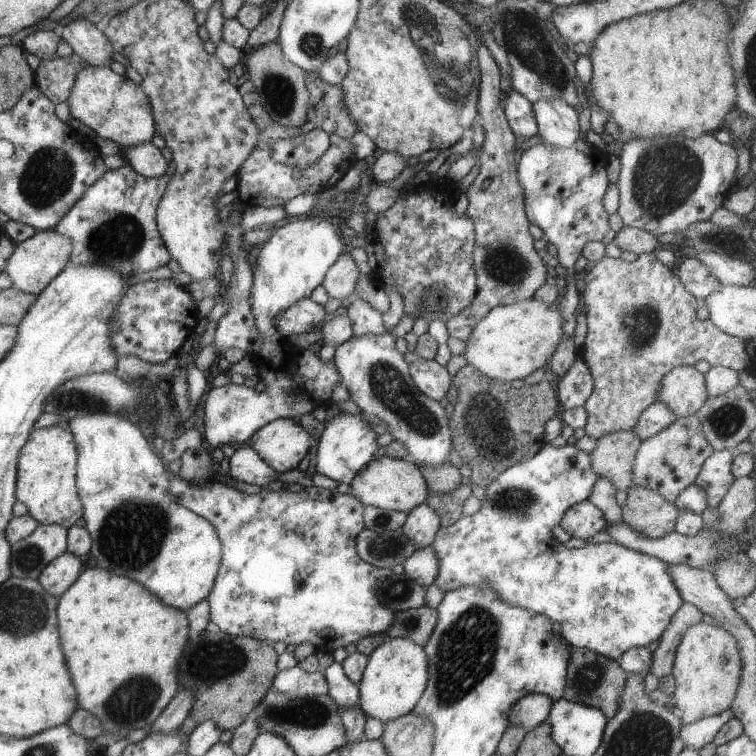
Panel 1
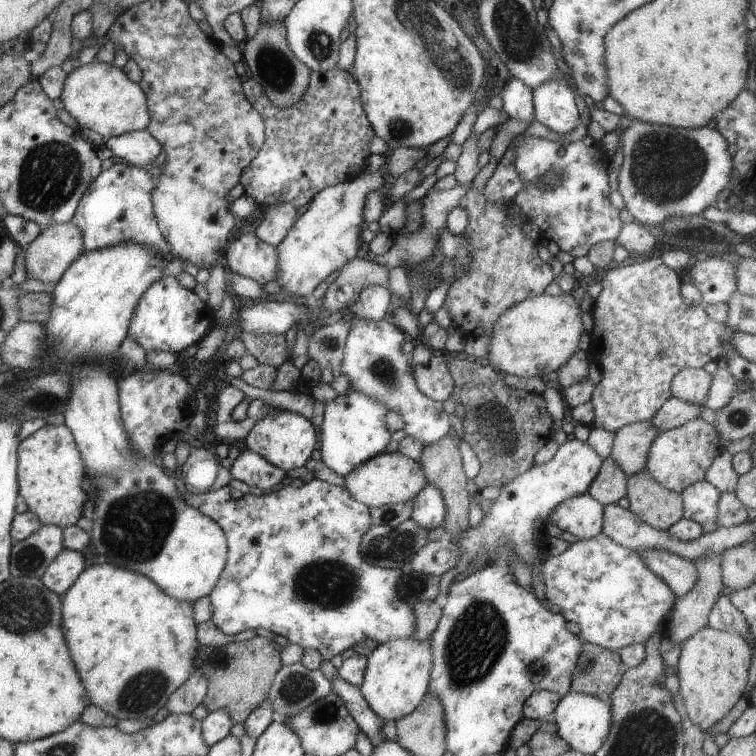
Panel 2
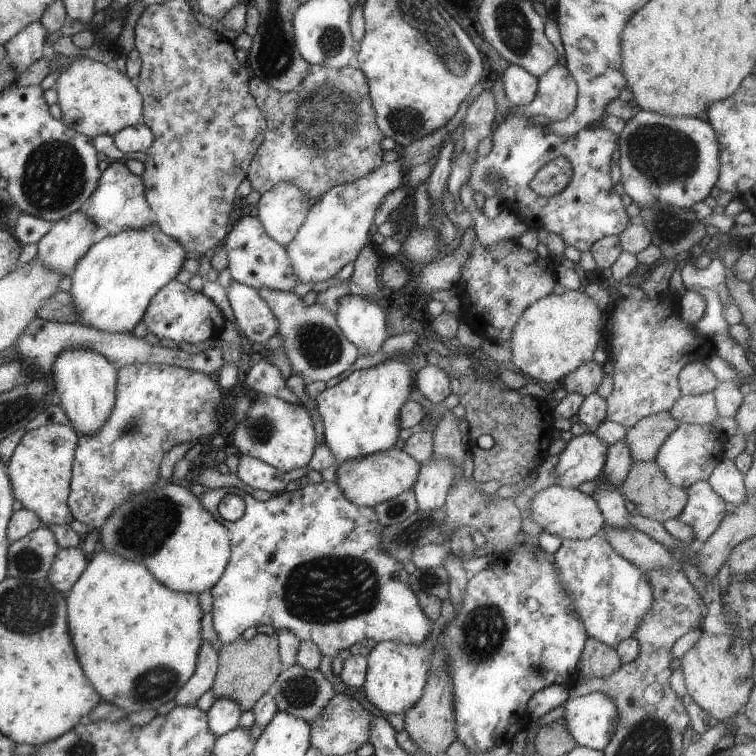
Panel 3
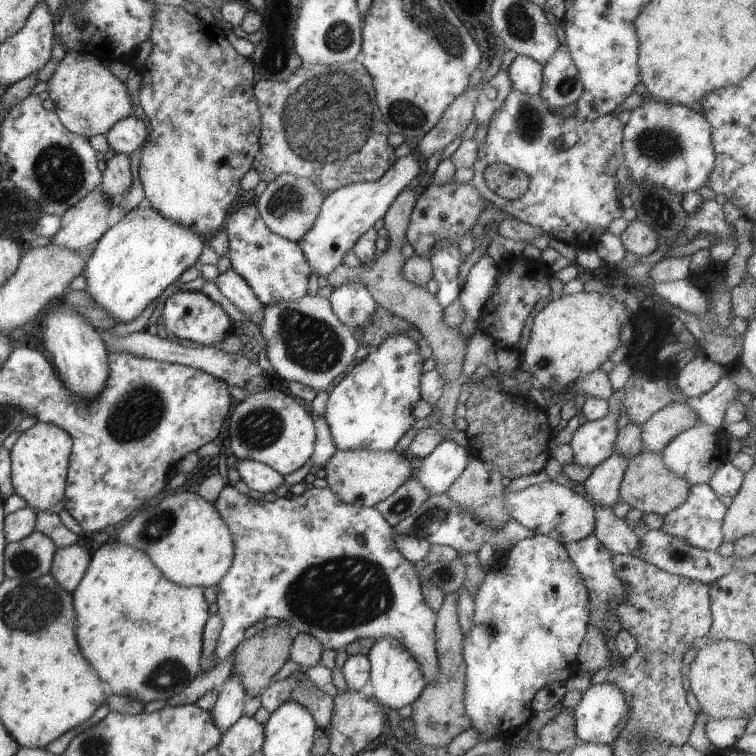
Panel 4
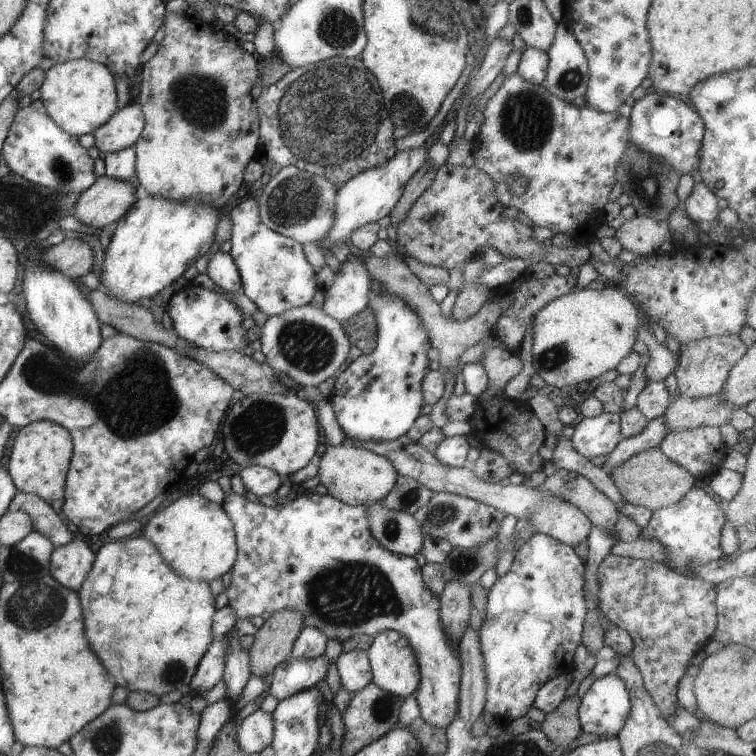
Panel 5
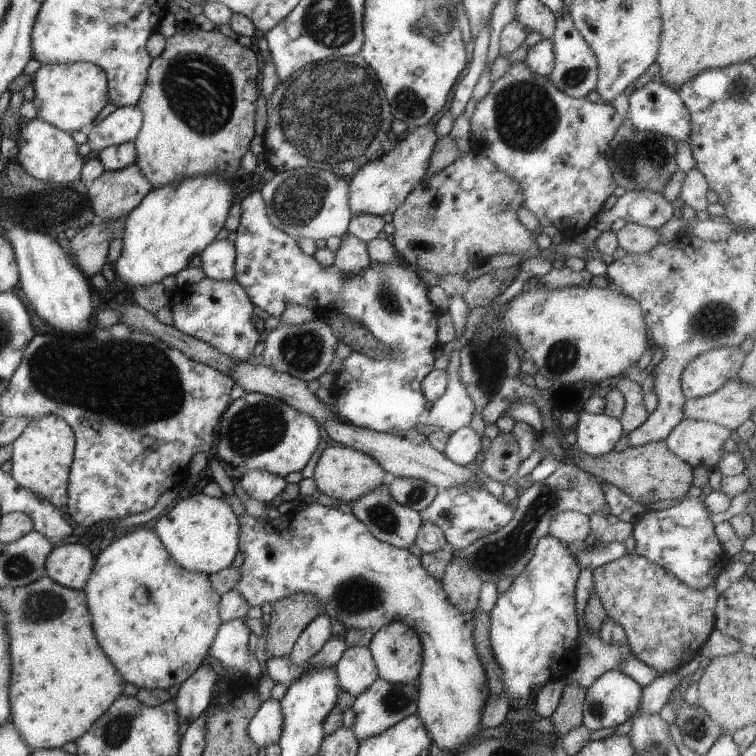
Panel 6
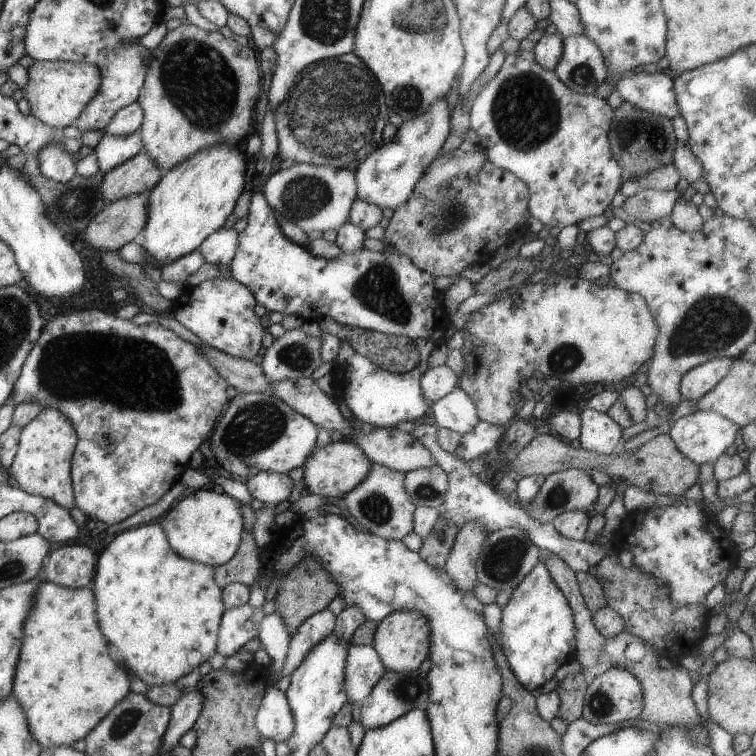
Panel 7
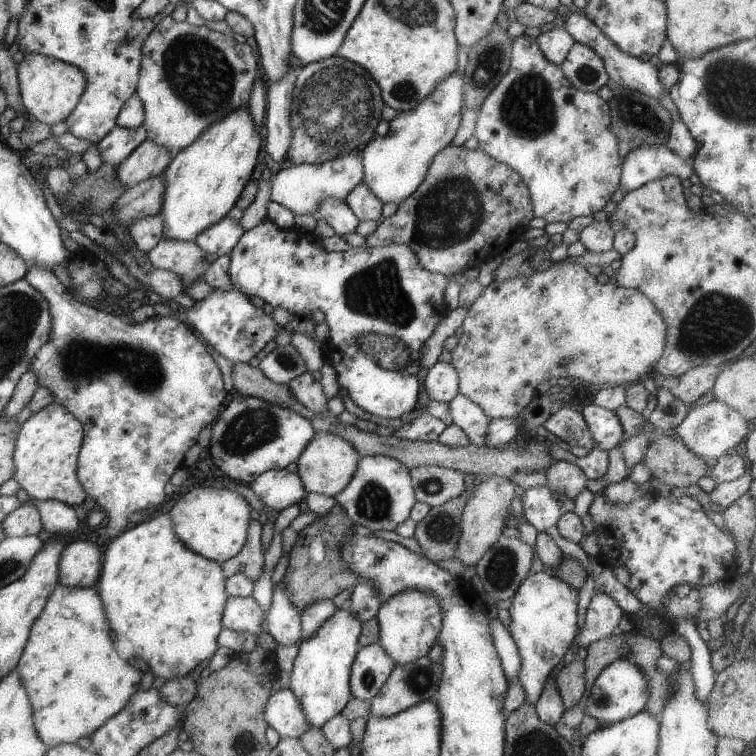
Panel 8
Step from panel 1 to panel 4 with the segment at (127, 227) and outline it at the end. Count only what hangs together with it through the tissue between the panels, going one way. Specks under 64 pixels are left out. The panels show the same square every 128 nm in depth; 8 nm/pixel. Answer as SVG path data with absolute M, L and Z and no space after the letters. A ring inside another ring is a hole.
M110 153L101 172L99 190L113 205L117 205L121 194L125 194L126 189L132 185L129 156L130 154Z

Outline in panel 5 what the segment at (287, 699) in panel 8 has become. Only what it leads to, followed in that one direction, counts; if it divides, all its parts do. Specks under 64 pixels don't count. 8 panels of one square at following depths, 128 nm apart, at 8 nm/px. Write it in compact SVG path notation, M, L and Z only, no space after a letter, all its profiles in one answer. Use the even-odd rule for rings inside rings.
M259 708L241 719L237 732L235 732L235 744L243 754L258 753L271 744L273 738L273 718L271 712L263 712Z

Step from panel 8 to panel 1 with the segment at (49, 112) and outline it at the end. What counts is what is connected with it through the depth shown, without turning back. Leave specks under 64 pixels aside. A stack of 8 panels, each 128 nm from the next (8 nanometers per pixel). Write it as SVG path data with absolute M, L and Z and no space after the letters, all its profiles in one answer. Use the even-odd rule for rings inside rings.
M87 65L75 74L67 98L69 114L89 126L96 136L112 140L120 146L149 142L155 135L155 122L140 85L125 75L114 73L109 66Z

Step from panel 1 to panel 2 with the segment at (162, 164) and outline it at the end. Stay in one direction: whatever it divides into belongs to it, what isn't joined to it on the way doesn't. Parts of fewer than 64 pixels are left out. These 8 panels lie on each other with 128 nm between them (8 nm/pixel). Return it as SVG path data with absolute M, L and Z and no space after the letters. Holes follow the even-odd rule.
M146 129L109 138L105 140L104 145L111 151L112 159L119 160L137 169L144 169L150 166L161 150L160 144Z

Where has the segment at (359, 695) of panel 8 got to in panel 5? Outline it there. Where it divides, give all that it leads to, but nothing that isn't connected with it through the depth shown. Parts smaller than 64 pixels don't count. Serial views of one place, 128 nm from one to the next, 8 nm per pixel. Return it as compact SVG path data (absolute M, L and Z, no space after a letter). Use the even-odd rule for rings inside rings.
M363 650L342 651L335 662L340 686L355 694L372 682L368 654Z

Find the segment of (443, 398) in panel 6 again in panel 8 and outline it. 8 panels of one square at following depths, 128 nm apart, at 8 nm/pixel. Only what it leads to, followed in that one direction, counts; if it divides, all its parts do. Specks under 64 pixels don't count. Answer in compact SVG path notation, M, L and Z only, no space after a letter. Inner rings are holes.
M459 393L448 404L451 424L465 432L471 445L485 447L489 418L483 414L481 407Z

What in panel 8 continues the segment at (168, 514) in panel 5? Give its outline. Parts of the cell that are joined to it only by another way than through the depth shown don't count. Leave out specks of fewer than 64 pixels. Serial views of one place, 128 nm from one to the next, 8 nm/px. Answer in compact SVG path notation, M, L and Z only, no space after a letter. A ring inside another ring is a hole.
M197 486L183 494L168 511L175 536L185 548L217 563L233 558L245 544L250 507L234 490Z

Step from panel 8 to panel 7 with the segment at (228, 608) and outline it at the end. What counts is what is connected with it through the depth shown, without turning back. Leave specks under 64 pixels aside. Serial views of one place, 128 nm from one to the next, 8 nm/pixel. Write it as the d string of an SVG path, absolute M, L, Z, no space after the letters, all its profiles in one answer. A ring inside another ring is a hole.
M247 602L224 610L220 618L215 652L226 657L235 654L245 642L257 637L259 622L263 617L261 606L254 607Z

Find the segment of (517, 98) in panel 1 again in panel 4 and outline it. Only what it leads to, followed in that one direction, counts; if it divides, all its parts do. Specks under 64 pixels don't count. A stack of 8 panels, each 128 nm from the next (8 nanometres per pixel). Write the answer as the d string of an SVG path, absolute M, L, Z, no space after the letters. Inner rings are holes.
M516 55L507 67L507 74L511 80L511 88L517 92L525 92L529 95L538 94L543 65L529 56Z

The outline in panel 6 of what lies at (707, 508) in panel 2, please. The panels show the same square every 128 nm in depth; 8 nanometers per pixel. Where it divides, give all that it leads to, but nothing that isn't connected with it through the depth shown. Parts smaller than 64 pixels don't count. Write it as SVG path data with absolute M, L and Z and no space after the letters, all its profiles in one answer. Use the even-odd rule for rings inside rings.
M685 496L677 504L673 503L673 506L659 511L646 509L640 516L640 520L632 524L633 555L643 557L655 564L655 566L670 572L683 582L687 588L703 590L703 588L713 585L715 578L720 574L718 565L719 560L723 557L724 550L715 534L713 522L709 520L709 516L711 516L711 513L703 505L702 497L687 498Z

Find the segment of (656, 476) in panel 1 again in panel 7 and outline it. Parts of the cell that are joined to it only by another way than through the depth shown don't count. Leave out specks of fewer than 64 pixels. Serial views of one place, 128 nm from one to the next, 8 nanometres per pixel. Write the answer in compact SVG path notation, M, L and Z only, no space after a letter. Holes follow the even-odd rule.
M699 410L692 414L687 414L681 418L677 418L670 425L668 435L675 442L677 450L681 454L695 462L696 465L701 463L713 464L718 456L737 439L737 430L740 428L733 424L727 418L723 418L721 414L713 412L713 410Z

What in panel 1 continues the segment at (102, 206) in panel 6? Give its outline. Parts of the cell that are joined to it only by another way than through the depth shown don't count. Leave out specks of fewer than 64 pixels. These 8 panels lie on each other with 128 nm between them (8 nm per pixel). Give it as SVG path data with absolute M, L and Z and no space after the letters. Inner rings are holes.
M54 229L35 231L35 234L14 245L4 271L10 278L12 288L36 296L66 267L70 252L71 240L67 236L60 235Z

